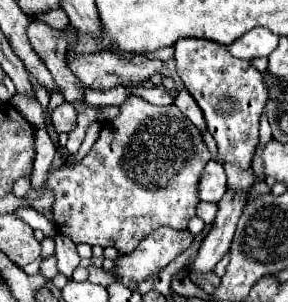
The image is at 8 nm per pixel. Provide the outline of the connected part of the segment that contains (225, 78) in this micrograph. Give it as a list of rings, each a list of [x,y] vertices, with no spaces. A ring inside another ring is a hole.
[[[201,38],[179,40],[175,44],[175,62],[177,62],[179,78],[183,80],[185,88],[197,100],[199,108],[205,114],[209,132],[217,142],[217,148],[219,148],[219,154],[229,178],[227,192],[223,200],[219,202],[219,212],[213,222],[213,228],[209,236],[201,242],[199,254],[189,266],[189,272],[193,274],[209,274],[229,250],[237,220],[247,202],[249,186],[253,184],[253,176],[249,168],[255,154],[255,146],[259,144],[259,118],[269,98],[269,92],[263,84],[261,72],[255,70],[251,62],[233,58],[227,52],[227,46],[211,42],[211,40],[201,40]]]

